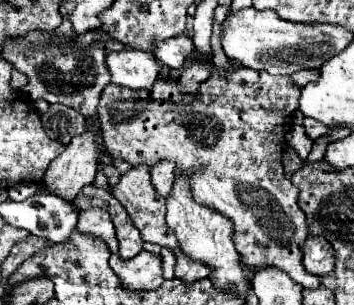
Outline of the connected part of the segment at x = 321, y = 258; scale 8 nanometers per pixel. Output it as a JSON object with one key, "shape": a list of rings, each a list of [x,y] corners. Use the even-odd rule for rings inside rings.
{"shape":[[[307,238],[303,244],[303,266],[307,272],[317,276],[331,274],[335,266],[331,244],[325,238]]]}

